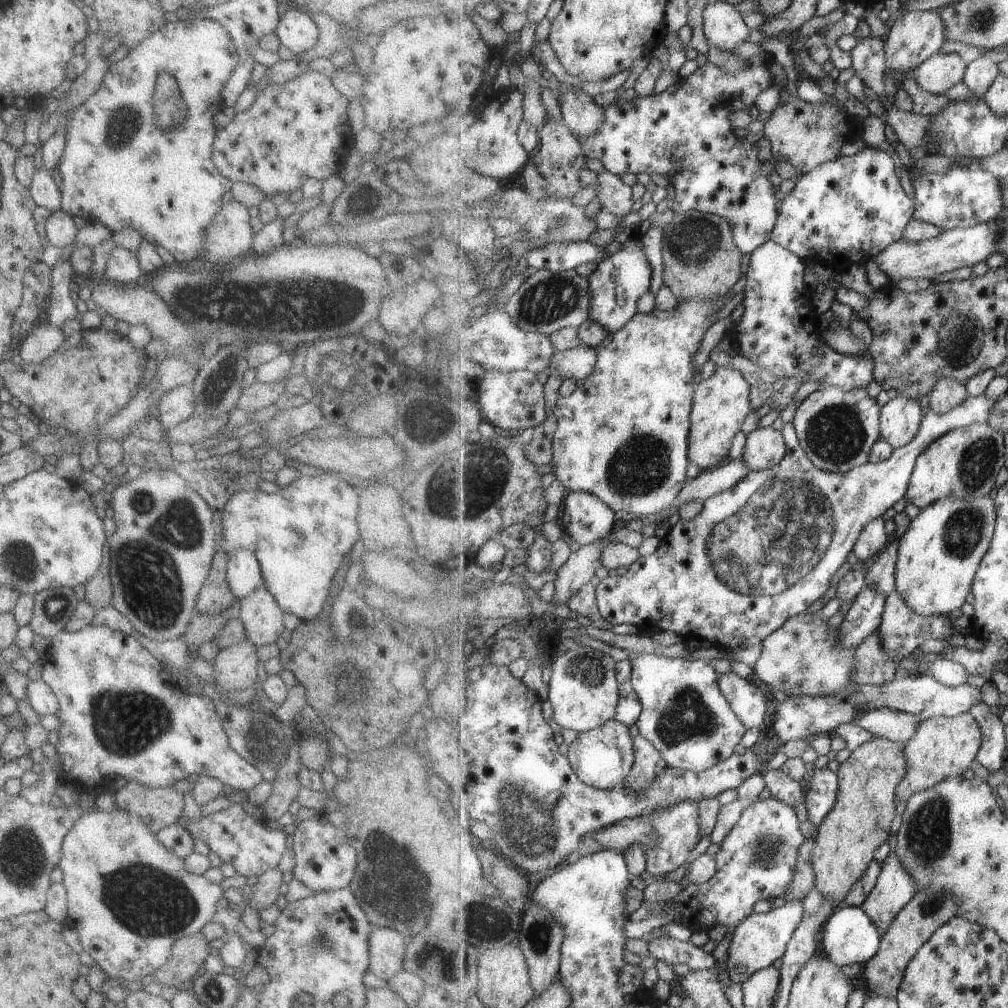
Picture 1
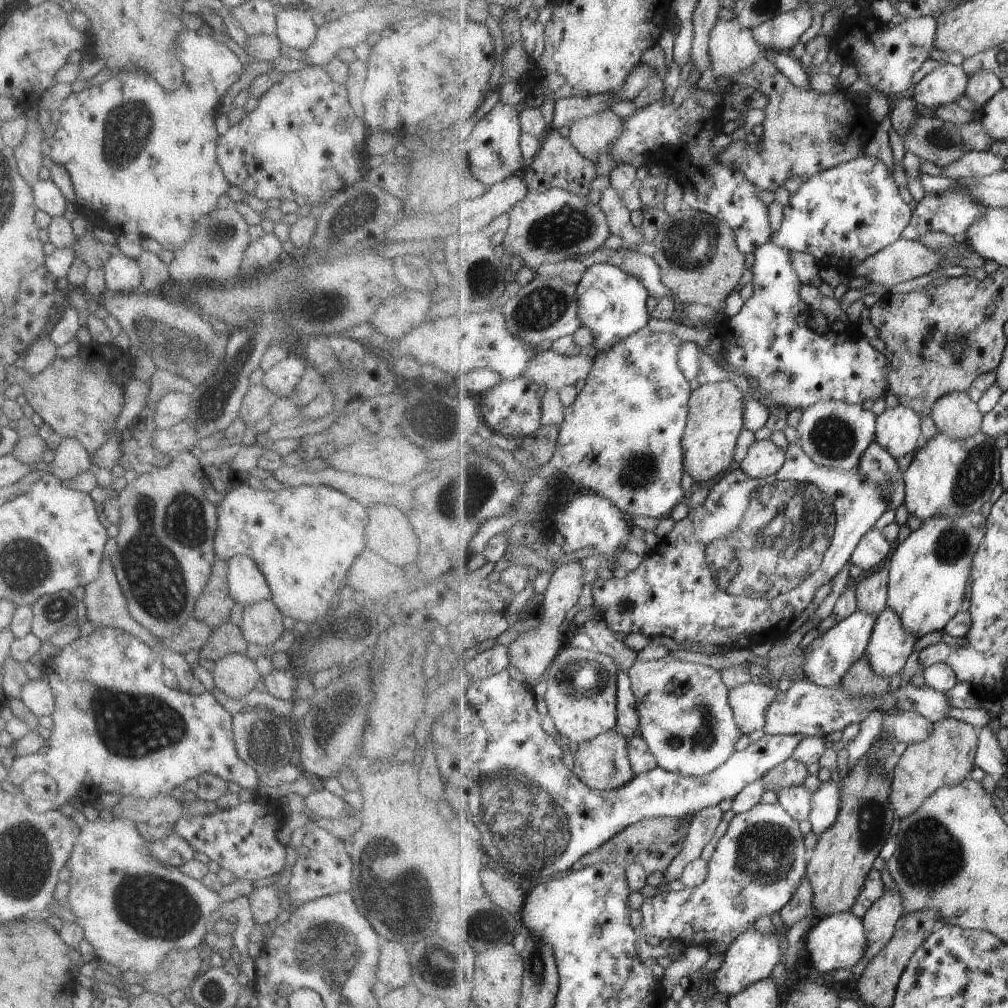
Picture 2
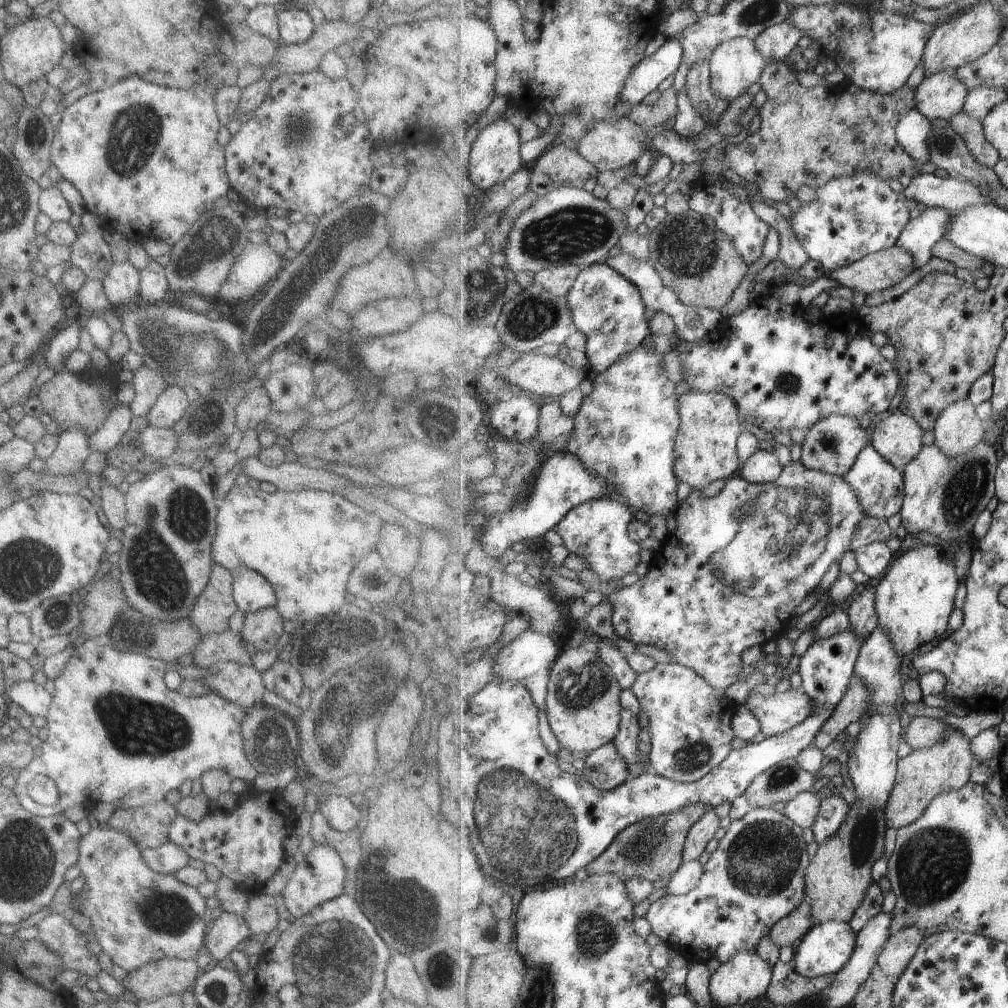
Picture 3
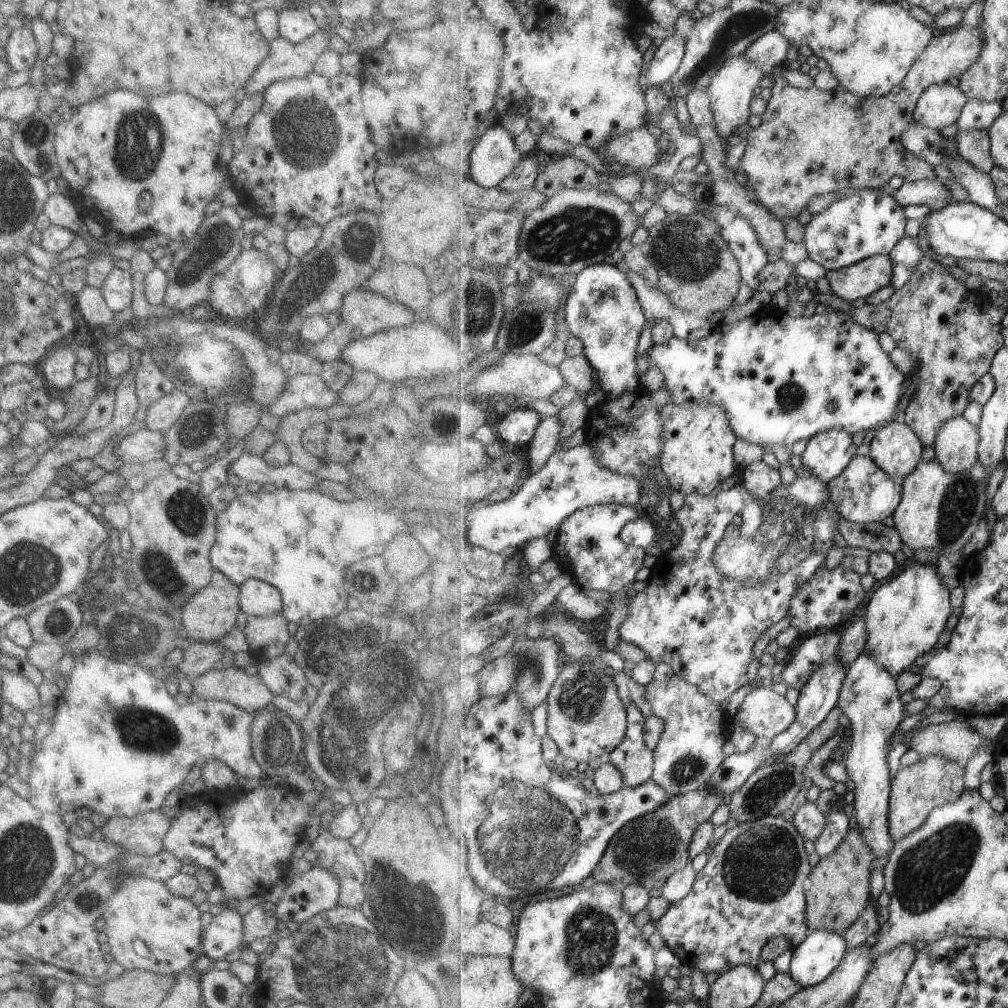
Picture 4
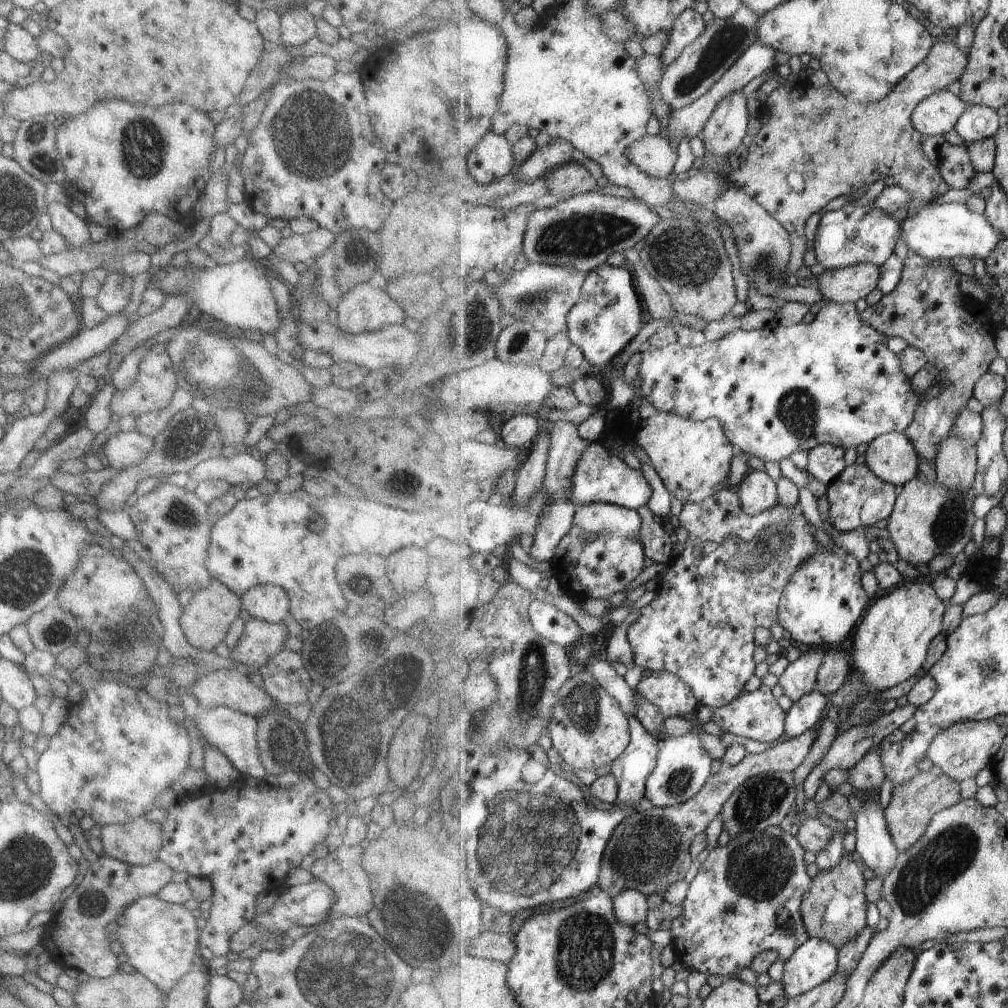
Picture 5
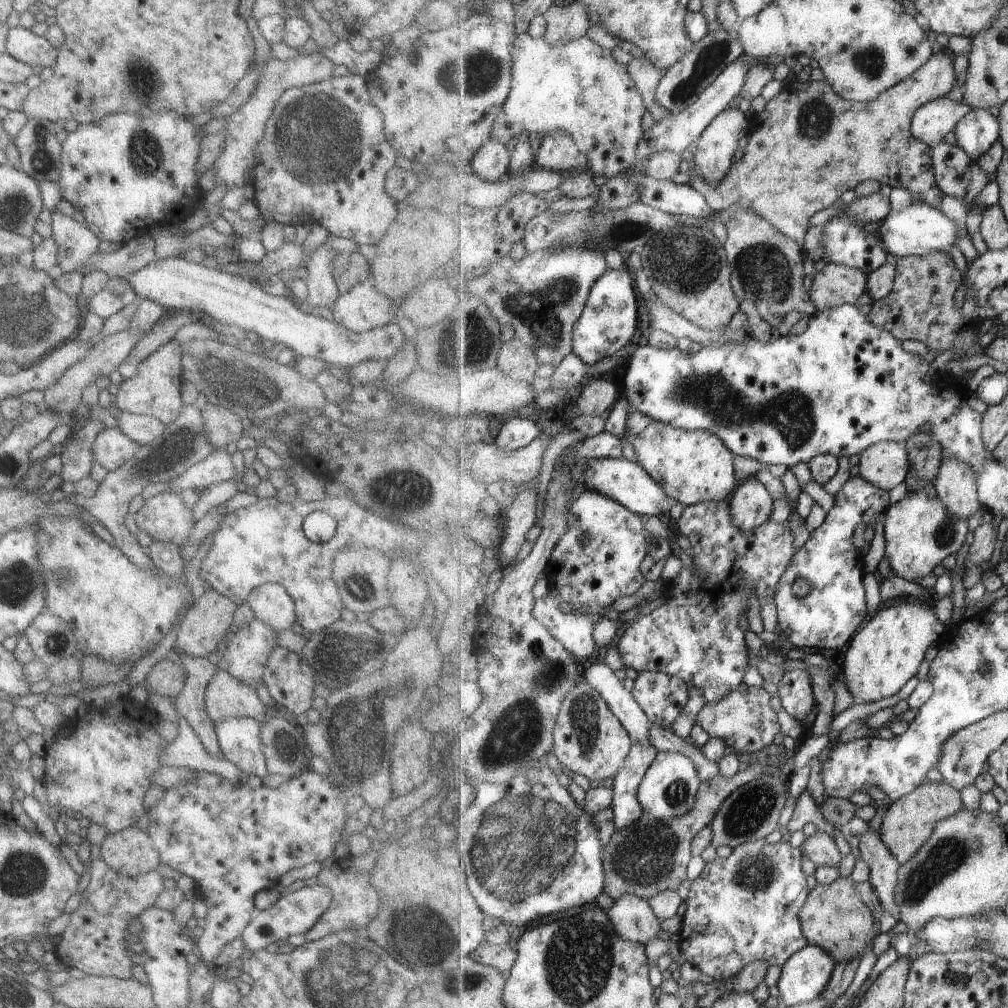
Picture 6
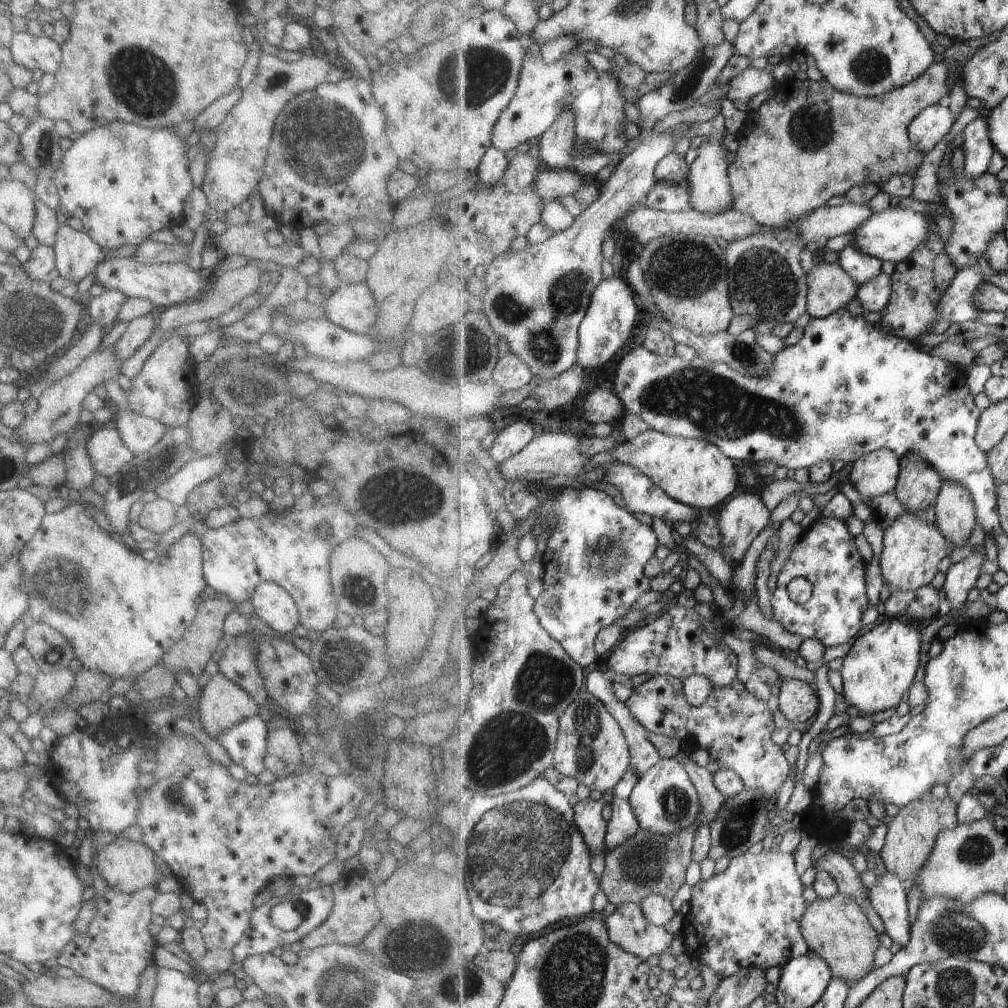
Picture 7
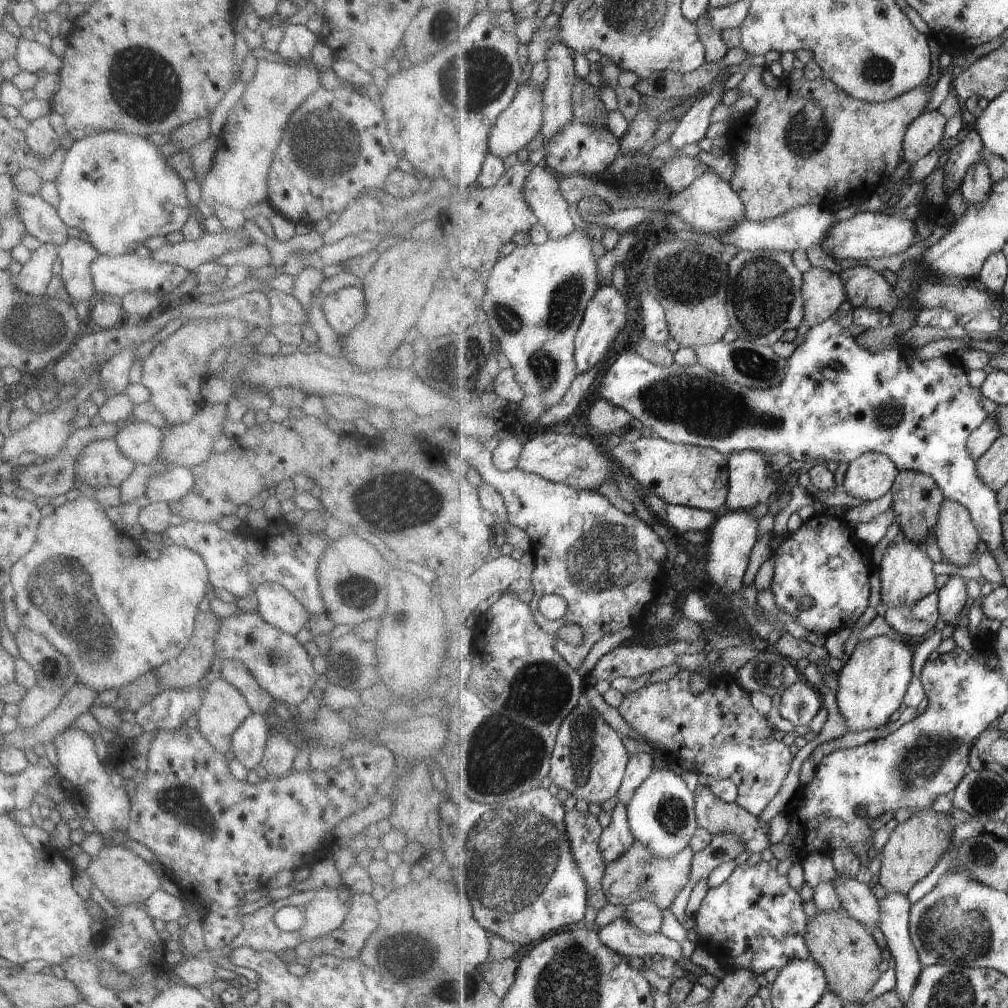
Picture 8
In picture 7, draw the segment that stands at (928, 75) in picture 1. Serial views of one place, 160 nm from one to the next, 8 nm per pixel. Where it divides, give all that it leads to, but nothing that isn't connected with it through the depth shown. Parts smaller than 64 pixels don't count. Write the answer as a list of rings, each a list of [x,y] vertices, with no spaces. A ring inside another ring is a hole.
[[[937,103],[926,108],[909,125],[908,133],[912,143],[925,155],[951,132],[956,119],[951,111],[950,107]]]

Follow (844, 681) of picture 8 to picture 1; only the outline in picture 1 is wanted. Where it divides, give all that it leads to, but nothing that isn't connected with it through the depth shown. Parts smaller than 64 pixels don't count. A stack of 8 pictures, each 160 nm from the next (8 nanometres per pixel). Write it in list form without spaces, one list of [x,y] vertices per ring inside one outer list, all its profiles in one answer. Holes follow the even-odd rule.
[[[947,496],[929,504],[928,508],[920,510],[910,522],[908,530],[900,538],[899,560],[897,574],[895,574],[896,590],[899,590],[905,602],[922,616],[958,615],[958,610],[965,604],[969,591],[972,592],[981,562],[992,546],[996,526],[996,502],[989,496],[978,500]]]

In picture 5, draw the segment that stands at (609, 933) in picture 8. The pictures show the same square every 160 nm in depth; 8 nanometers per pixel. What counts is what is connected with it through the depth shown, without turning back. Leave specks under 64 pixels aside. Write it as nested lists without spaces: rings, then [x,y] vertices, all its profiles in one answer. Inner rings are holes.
[[[635,889],[621,892],[614,898],[614,912],[623,925],[635,928],[648,919],[649,904],[647,895]]]

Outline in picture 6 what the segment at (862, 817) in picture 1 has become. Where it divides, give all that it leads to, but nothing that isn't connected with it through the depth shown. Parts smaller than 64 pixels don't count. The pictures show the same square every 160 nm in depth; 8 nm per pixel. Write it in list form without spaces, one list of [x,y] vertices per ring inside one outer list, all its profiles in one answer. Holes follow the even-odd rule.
[[[816,866],[818,886],[810,892],[808,903],[801,908],[801,925],[809,944],[821,946],[831,953],[837,964],[863,959],[867,948],[873,946],[875,918],[856,892],[857,883],[842,878],[839,866]]]

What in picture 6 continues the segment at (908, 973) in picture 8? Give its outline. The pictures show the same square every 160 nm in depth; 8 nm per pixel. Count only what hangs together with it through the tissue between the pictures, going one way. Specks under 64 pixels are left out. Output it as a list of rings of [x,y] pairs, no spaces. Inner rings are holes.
[[[869,826],[869,830],[863,832],[859,840],[860,858],[869,866],[869,881],[883,904],[883,911],[889,912],[899,921],[901,908],[896,900],[896,887],[900,861],[889,850],[889,846],[885,845],[880,831],[875,831]]]

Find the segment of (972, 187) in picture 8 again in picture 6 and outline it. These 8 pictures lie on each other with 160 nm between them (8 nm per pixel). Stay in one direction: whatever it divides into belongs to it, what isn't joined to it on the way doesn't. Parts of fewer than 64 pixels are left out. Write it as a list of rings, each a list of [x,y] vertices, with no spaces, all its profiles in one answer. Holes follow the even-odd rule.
[[[972,109],[960,124],[957,124],[957,145],[977,161],[995,142],[1000,141],[999,120],[988,109]]]

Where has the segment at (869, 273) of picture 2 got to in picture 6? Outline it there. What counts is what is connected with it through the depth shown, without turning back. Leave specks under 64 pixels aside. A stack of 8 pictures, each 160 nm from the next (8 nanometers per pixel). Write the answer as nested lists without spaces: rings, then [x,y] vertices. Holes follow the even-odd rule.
[[[827,263],[818,272],[810,289],[810,300],[818,311],[855,304],[868,292],[869,273],[848,265]]]

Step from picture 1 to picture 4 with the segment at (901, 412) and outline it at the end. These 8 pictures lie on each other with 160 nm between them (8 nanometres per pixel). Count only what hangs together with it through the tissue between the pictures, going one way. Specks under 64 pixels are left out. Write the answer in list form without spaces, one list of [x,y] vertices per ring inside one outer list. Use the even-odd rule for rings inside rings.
[[[898,420],[876,432],[870,442],[870,457],[889,476],[903,482],[921,462],[923,447],[920,436]]]

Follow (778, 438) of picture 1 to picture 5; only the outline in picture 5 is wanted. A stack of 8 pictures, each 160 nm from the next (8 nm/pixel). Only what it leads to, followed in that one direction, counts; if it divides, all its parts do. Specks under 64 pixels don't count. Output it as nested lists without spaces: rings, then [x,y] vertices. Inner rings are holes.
[[[751,471],[737,487],[742,509],[754,517],[778,504],[778,484],[767,472]]]

